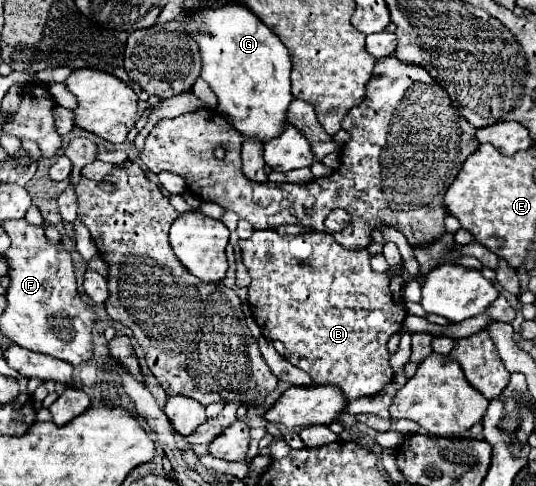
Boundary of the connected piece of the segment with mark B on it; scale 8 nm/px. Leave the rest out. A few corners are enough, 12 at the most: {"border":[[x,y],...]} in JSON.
{"border":[[328,233],[238,241],[252,315],[352,401],[394,377],[404,267]]}

